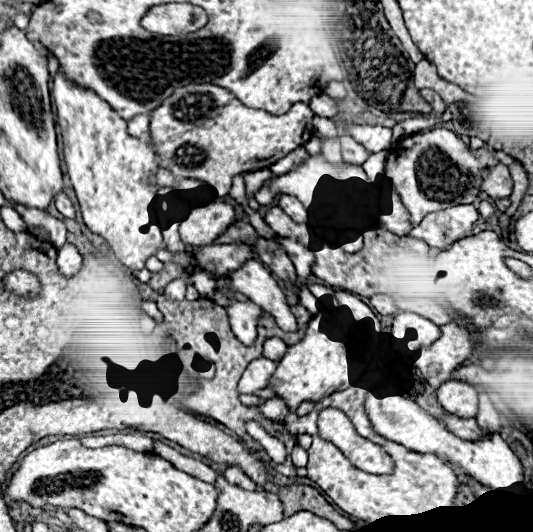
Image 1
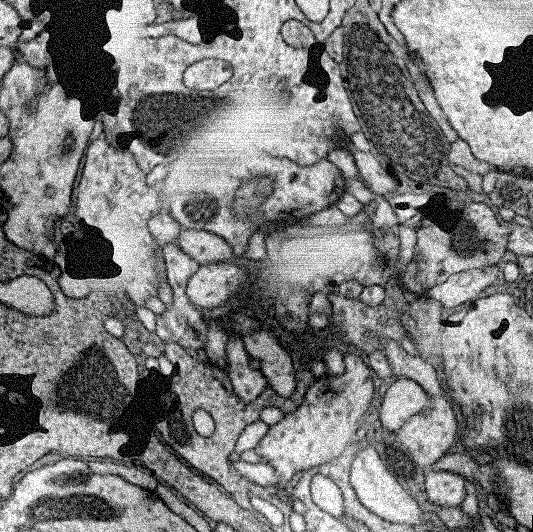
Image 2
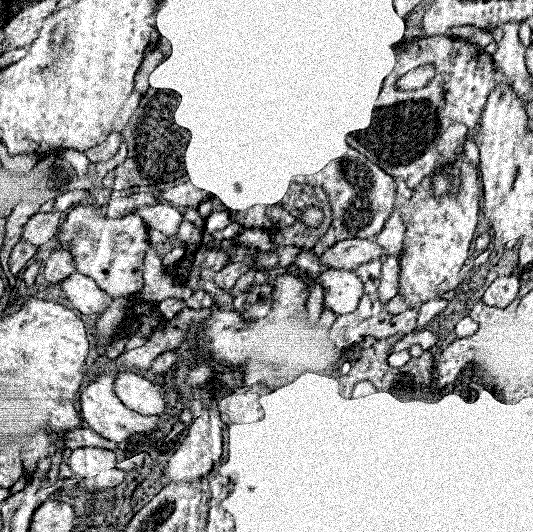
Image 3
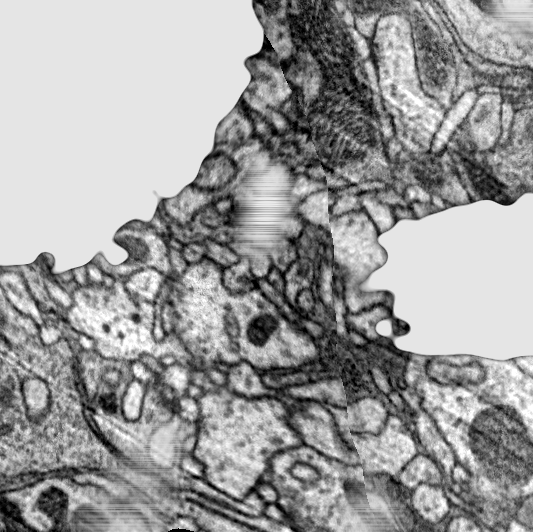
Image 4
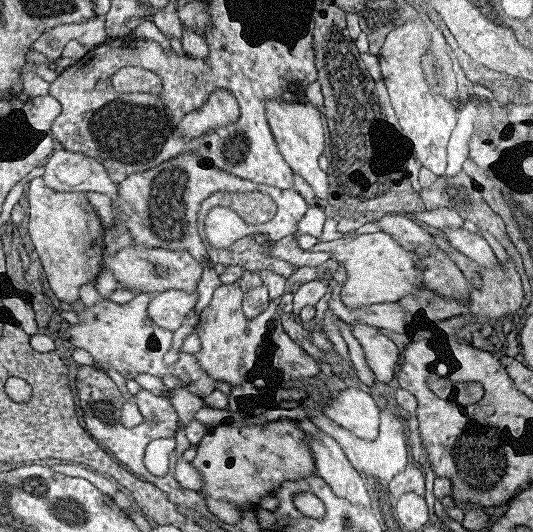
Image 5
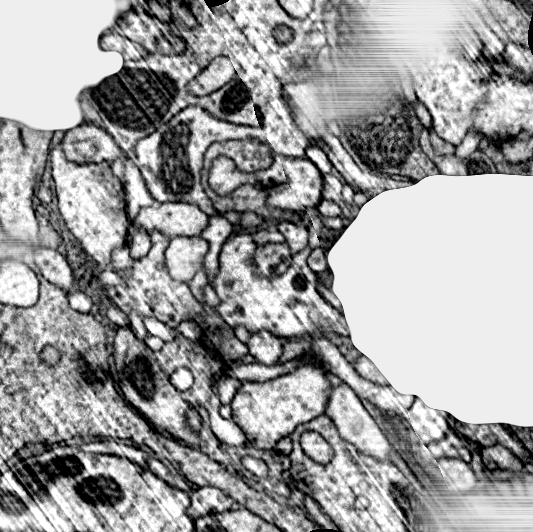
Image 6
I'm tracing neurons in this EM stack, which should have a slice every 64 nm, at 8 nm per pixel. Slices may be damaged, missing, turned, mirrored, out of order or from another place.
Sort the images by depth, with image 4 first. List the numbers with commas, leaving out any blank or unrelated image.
4, 5, 6, 3, 2, 1

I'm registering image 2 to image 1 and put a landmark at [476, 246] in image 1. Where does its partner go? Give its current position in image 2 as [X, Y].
[493, 308]

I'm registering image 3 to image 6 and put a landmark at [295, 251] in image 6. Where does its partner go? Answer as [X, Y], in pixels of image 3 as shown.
[225, 289]

